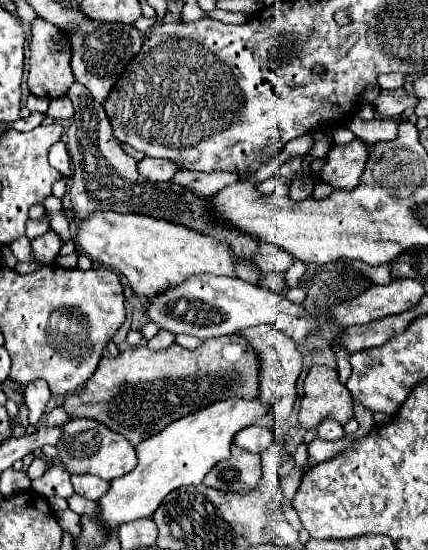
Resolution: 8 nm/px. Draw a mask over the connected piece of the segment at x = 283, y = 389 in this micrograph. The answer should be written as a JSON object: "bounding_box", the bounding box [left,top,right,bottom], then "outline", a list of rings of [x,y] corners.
{"bounding_box":[241,324,301,424],"outline":[[[269,324],[247,328],[241,334],[247,338],[247,342],[251,342],[255,352],[259,354],[259,362],[261,362],[259,398],[271,408],[275,422],[283,424],[293,414],[293,406],[297,400],[297,388],[295,386],[297,386],[297,378],[301,374],[301,354],[297,350],[297,344],[291,338],[287,338],[283,332],[277,332]]]}

